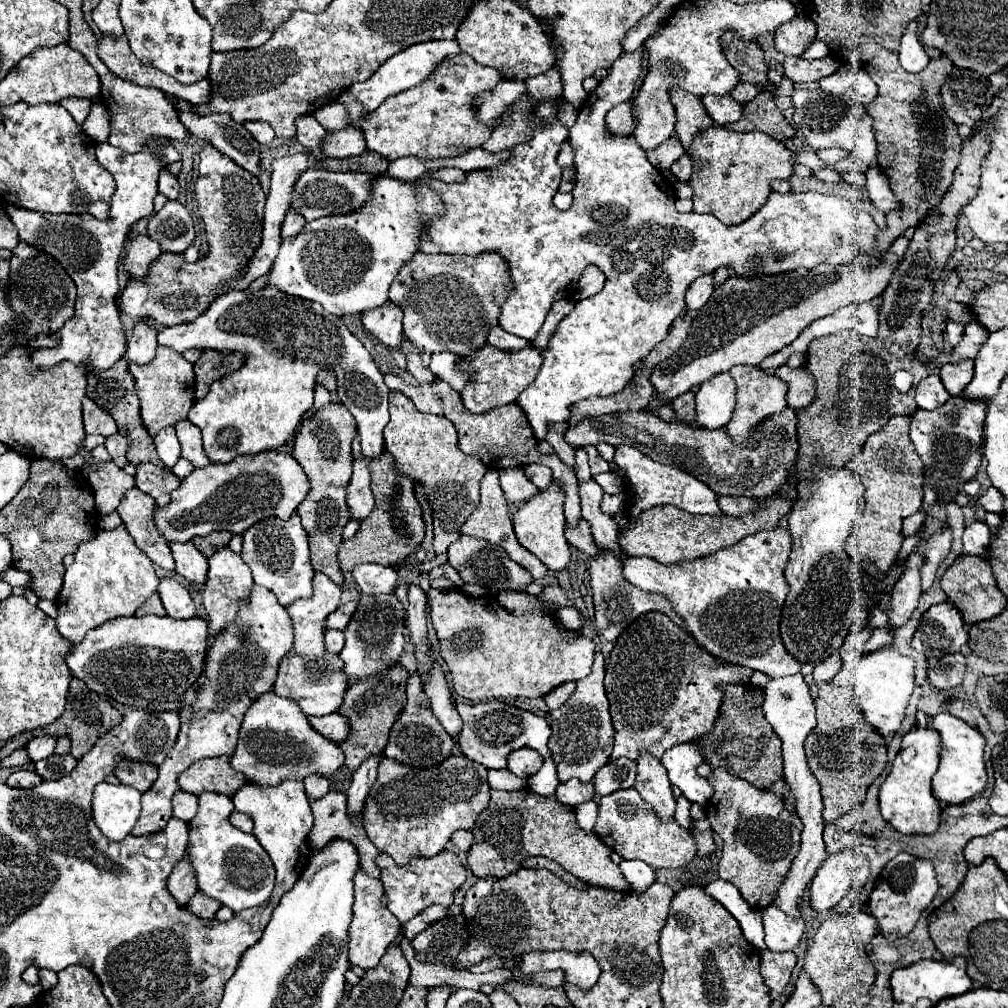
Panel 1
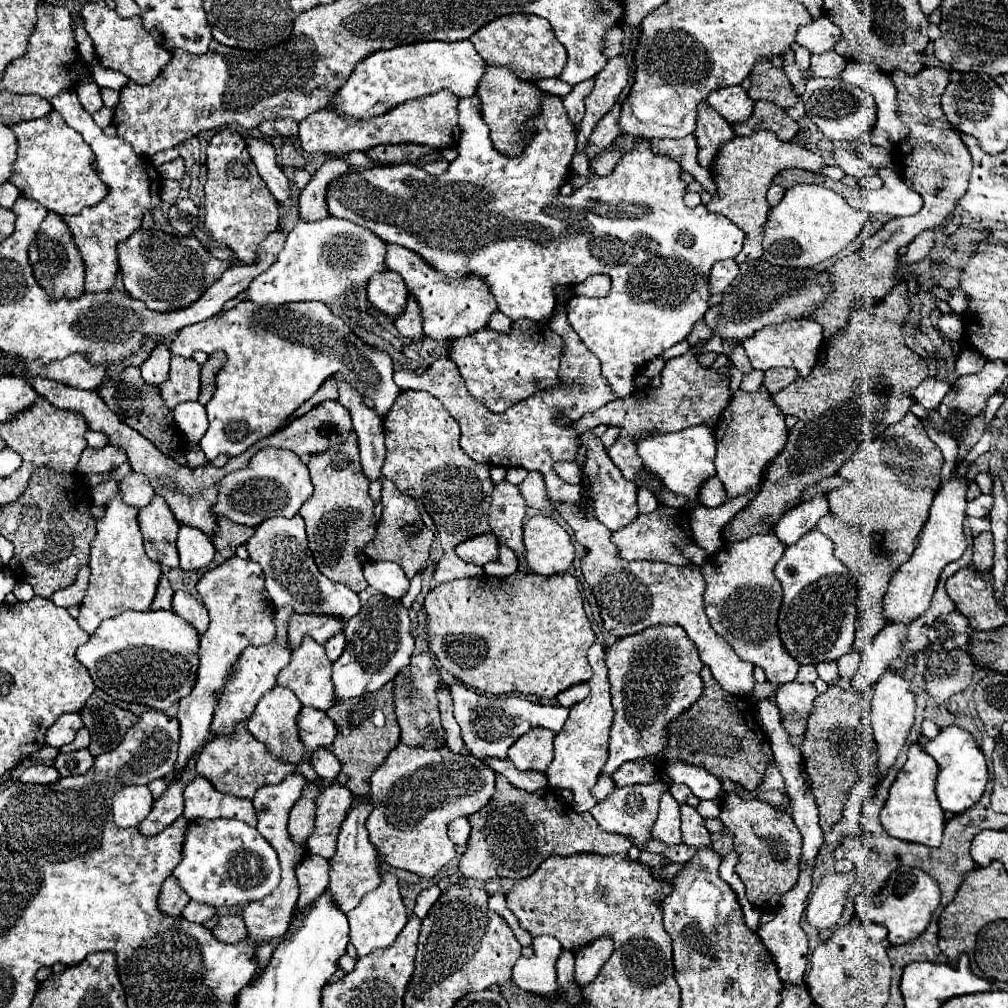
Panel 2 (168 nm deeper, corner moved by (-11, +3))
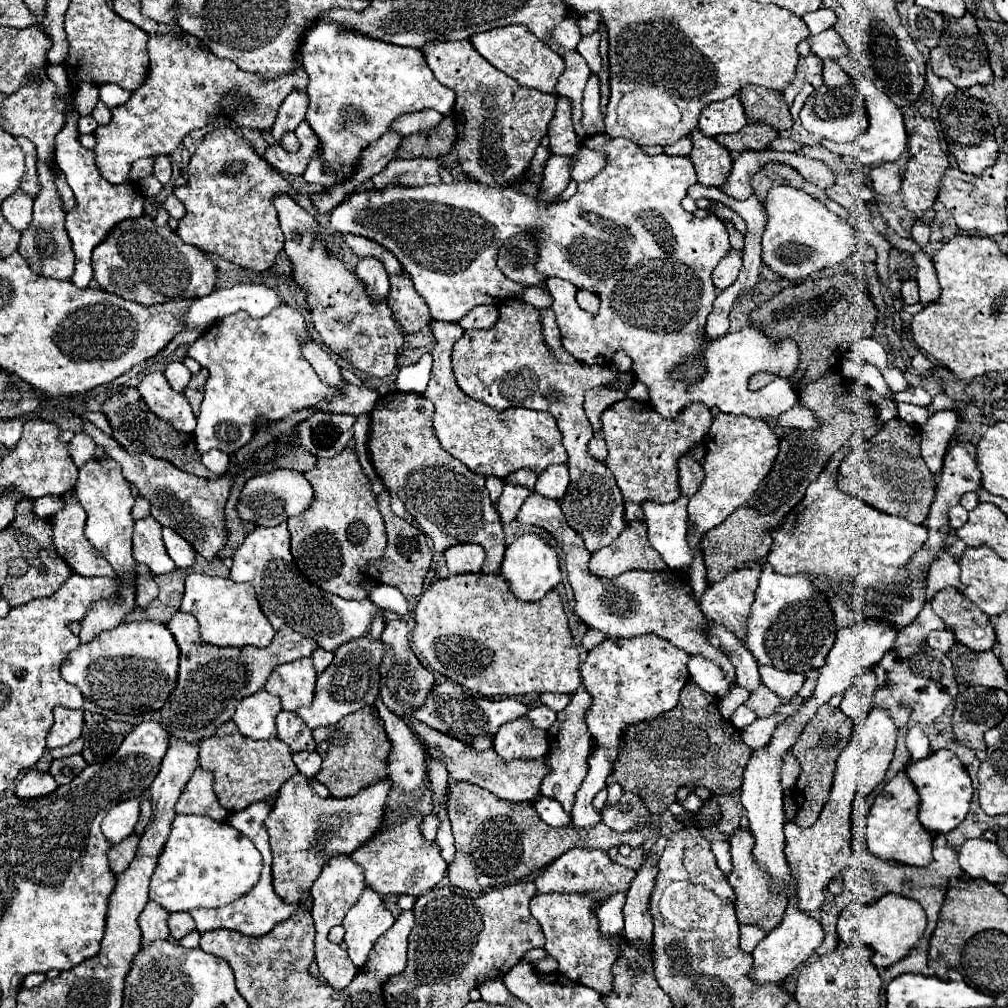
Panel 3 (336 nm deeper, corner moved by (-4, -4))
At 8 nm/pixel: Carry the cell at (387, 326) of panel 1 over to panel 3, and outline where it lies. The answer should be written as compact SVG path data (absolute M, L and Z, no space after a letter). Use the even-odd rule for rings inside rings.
M361 258L355 272L365 282L371 298L381 300L389 296L389 276L377 258Z

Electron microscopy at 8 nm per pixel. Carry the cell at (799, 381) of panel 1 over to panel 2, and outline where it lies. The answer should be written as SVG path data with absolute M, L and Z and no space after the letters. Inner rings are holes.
M770 369L764 373L764 385L770 393L778 393L782 389L786 389L790 383L794 383L798 379L798 371L796 369Z

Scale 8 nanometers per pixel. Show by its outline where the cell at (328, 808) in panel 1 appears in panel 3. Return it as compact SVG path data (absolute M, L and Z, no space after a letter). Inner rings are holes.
M279 712L275 718L277 736L291 746L293 752L301 750L315 750L315 740L311 736L311 730L299 720L295 712Z

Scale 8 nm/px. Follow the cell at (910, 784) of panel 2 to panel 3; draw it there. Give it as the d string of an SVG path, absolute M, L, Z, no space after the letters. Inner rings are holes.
M905 772L885 784L883 792L875 798L867 816L867 848L881 860L895 860L905 866L927 866L931 862L931 834L925 832L919 818L919 794Z

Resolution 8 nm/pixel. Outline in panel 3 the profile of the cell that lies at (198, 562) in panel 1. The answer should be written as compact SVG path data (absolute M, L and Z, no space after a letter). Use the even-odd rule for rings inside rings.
M163 528L163 540L165 540L165 548L171 554L171 560L175 562L177 568L189 568L195 562L195 550L177 532L173 532L171 528Z

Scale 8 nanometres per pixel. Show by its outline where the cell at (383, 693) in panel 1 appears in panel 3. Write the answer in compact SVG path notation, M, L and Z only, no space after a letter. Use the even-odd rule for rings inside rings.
M371 706L363 708L361 712L353 712L351 716L343 716L343 720L331 728L315 728L313 740L317 744L319 756L323 758L315 780L325 784L333 798L353 796L359 792L359 788L367 788L387 776L387 756L391 752L391 742Z

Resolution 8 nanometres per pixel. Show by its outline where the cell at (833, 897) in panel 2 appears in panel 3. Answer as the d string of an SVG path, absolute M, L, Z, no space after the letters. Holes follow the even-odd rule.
M795 912L793 916L789 916L787 920L783 918L781 926L775 928L773 932L769 932L763 942L757 944L755 954L753 956L753 968L749 972L751 980L755 980L755 984L779 984L783 982L801 962L805 962L819 946L819 942L825 938L825 932L821 928L821 924L811 918L805 912Z

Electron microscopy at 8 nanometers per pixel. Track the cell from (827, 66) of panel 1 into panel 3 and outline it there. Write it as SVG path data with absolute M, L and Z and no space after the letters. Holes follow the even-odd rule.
M823 60L823 82L829 88L845 86L851 82L851 78L841 70L841 66L835 60Z

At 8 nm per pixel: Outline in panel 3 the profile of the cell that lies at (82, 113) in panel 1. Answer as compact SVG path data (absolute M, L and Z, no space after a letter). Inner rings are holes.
M79 84L79 88L75 90L77 112L81 116L87 116L87 114L91 114L91 110L95 108L97 102L99 102L99 90L93 84Z

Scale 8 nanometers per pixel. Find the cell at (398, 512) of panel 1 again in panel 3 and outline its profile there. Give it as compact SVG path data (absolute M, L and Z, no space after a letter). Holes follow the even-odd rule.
M387 490L377 496L377 504L379 504L381 516L385 520L387 550L385 550L381 560L377 560L377 562L373 562L369 566L369 576L375 582L395 586L403 596L419 596L423 592L425 576L427 576L427 572L431 568L431 562L433 562L433 554L431 554L429 546L427 546L425 534L419 528L415 528L413 524L409 524L403 518L393 514L393 510L391 510L391 496L389 496Z

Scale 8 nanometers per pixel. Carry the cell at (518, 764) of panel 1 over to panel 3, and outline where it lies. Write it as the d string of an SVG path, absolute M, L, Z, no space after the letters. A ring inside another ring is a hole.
M513 720L513 724L503 724L495 734L495 752L509 760L535 760L549 752L547 732L535 728L529 720Z

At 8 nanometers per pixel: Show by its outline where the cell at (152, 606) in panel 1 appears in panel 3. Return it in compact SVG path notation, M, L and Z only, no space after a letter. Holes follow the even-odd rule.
M135 564L135 590L137 590L137 606L147 608L151 600L157 598L159 588L145 564Z

